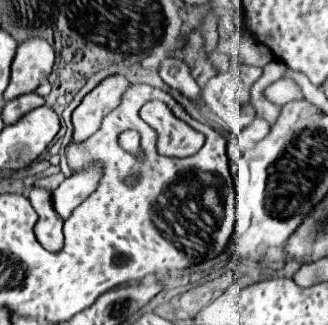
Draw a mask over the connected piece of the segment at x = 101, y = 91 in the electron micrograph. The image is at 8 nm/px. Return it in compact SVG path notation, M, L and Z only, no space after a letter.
M108 76L90 94L84 96L80 106L72 114L74 140L86 140L98 132L102 118L118 106L118 100L126 88L124 76Z

